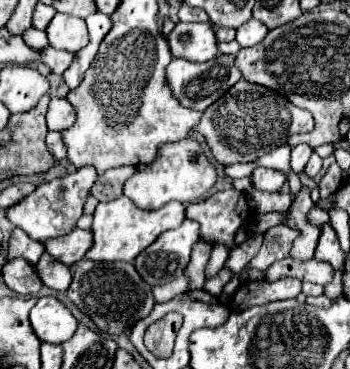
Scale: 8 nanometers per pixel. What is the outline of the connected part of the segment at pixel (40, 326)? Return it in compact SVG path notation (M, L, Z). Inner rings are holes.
M43 296L31 310L31 326L41 342L63 344L77 330L77 320L55 296Z

